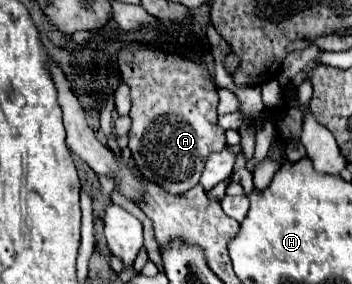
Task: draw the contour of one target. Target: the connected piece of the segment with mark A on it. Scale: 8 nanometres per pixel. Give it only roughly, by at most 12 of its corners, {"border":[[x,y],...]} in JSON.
{"border":[[131,42],[135,166],[171,194],[223,150],[205,64]]}

